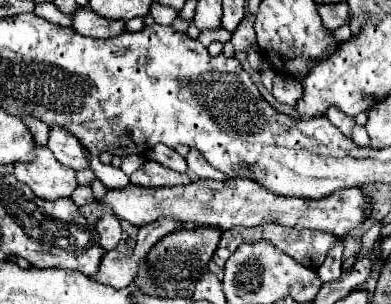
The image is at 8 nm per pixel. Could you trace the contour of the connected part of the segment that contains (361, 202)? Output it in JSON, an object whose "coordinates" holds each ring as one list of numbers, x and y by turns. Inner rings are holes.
{"coordinates":[[230,178,226,182,194,180,188,186,174,188,142,188,130,184,124,190,110,190,102,202,112,206,118,218,124,218,136,226,150,224,160,216,176,218,182,222,222,226,224,230,236,226,258,226,262,222,276,222,296,230,334,232,340,238,348,236,354,228,364,224,364,220,368,218,366,210,372,206,372,198,360,188,346,188,342,192,334,192,332,196,310,200,274,194,250,178]]}

